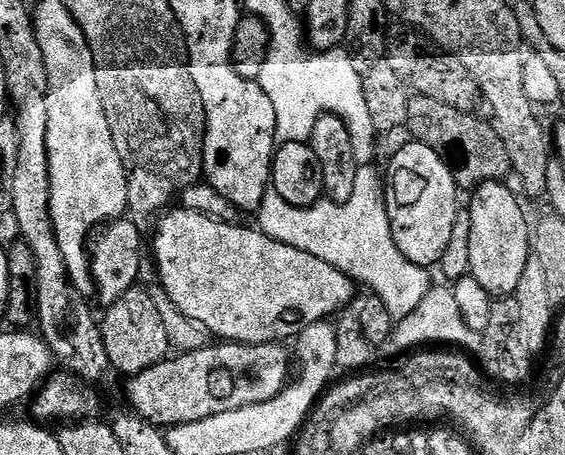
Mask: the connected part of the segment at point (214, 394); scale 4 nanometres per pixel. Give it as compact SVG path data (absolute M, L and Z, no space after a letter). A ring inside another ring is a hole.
M216 342L214 345L184 351L163 362L130 376L127 383L127 399L130 410L160 429L170 429L193 421L205 421L205 417L217 417L217 413L229 413L245 405L257 405L261 401L273 401L282 393L293 371L293 359L282 342L277 343L228 343Z

